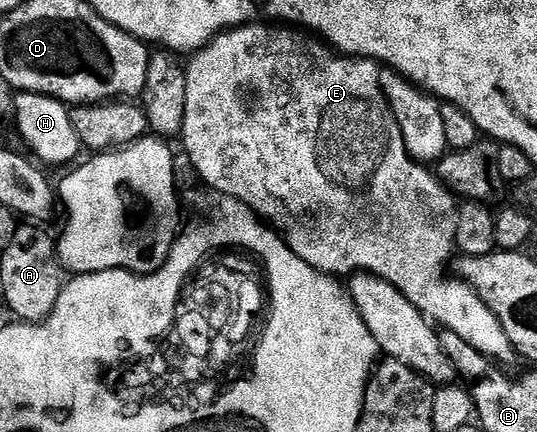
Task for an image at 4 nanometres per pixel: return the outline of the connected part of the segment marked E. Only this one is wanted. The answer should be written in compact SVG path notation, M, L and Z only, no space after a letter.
M262 20L251 22L249 26L236 26L223 30L221 34L215 36L213 42L209 42L205 48L197 51L189 61L190 60L191 62L188 62L188 65L185 67L186 79L188 80L188 108L184 112L184 128L180 135L180 143L182 142L183 148L186 149L186 154L190 157L190 162L194 165L195 172L211 186L209 188L211 191L220 194L227 194L228 196L232 196L236 200L243 202L246 207L249 210L254 211L254 213L257 214L271 230L274 230L285 240L286 246L292 248L292 252L296 252L296 256L300 256L300 260L304 260L304 264L316 268L322 274L329 274L331 276L343 276L342 274L346 274L345 276L353 276L359 272L374 274L378 278L383 278L388 284L392 284L402 295L405 296L406 299L408 299L408 301L411 302L413 306L416 307L416 309L422 311L427 318L437 323L442 330L456 332L456 336L460 336L460 340L464 340L464 344L476 348L481 354L485 354L487 358L491 358L493 362L507 364L506 362L519 361L520 355L518 351L514 349L512 340L508 340L508 332L504 332L500 320L486 307L484 300L480 300L478 293L476 293L467 282L461 280L453 280L454 282L450 282L449 276L446 275L446 265L449 264L450 257L455 257L456 254L454 241L456 240L456 220L458 219L459 203L456 201L455 195L450 193L449 188L440 181L437 173L435 173L433 169L427 168L423 163L417 162L408 152L408 148L404 144L404 132L400 132L400 124L396 120L396 116L392 112L392 108L388 104L388 100L382 91L379 63L372 61L371 58L352 58L349 56L343 56L331 49L325 41L319 40L317 37L311 36L309 33L303 32L301 29L295 28L293 25L267 24Z

